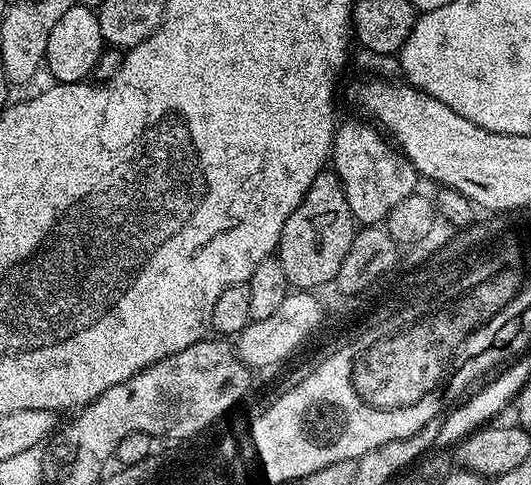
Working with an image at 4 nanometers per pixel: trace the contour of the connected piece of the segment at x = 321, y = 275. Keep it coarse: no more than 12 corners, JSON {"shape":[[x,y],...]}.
{"shape":[[323,170],[277,243],[294,289],[336,281],[355,221]]}

